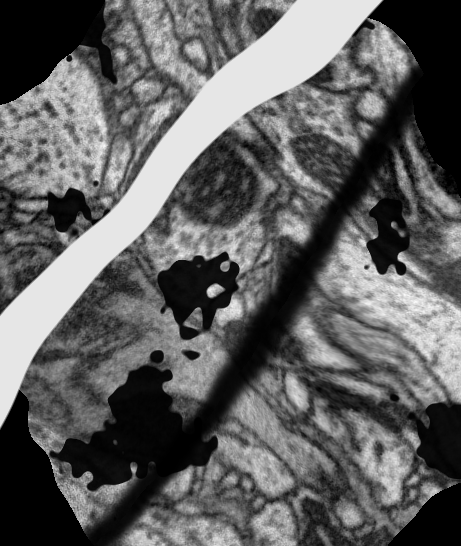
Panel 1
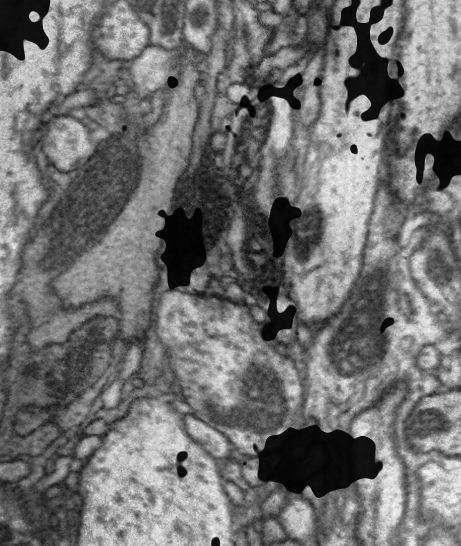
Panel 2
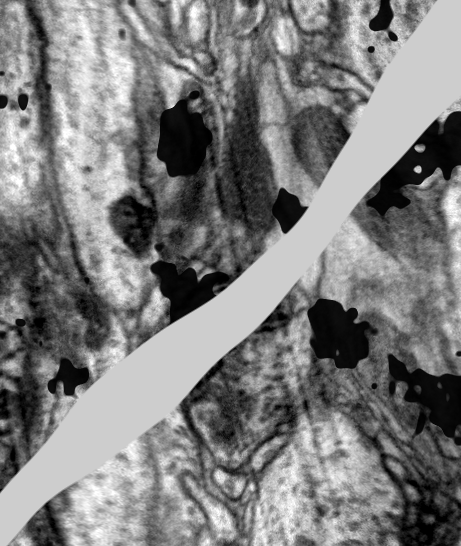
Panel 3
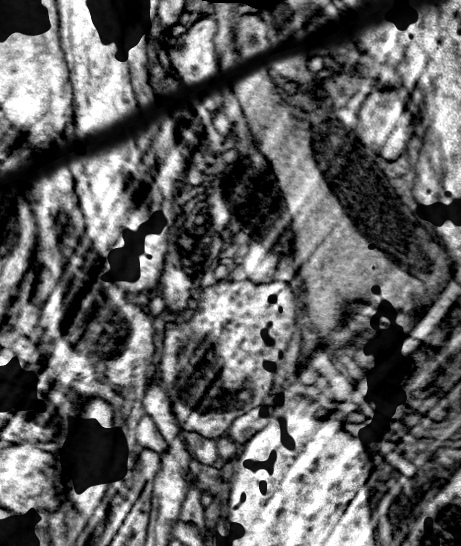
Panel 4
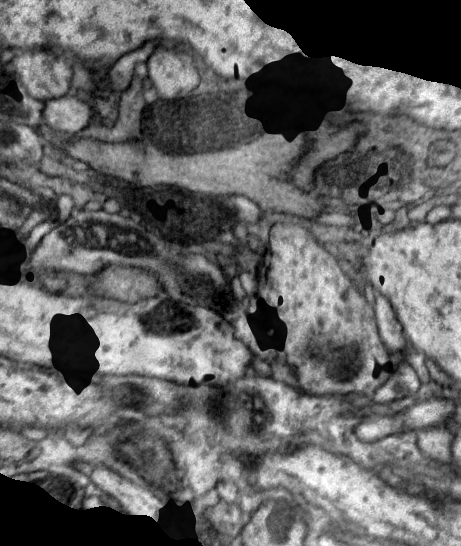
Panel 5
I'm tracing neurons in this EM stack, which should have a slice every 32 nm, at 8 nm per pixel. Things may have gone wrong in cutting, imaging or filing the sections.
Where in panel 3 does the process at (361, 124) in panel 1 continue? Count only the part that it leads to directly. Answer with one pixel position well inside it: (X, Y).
(12, 342)

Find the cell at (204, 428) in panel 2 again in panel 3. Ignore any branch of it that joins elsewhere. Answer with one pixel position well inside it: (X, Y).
(263, 454)

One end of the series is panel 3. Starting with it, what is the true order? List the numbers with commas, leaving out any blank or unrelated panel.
3, 5, 2, 4, 1

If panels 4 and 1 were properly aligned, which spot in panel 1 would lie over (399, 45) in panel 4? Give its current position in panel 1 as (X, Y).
(194, 535)

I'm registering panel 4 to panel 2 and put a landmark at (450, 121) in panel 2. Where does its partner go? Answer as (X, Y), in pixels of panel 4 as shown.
(17, 136)

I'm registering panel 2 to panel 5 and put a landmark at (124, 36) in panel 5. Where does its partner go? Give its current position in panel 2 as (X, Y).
(57, 86)

